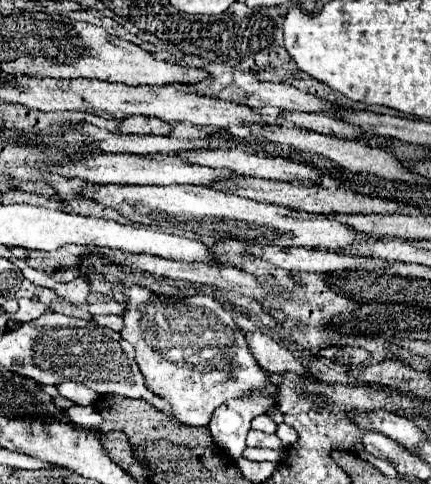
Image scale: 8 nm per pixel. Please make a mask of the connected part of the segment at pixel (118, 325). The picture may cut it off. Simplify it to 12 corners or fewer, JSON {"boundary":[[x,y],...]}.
{"boundary":[[91,316],[97,326],[115,332],[123,328],[121,316]]}

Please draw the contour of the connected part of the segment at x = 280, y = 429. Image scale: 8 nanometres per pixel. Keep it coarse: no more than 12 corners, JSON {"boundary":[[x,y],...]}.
{"boundary":[[287,424],[277,426],[283,448],[297,442],[297,432]]}

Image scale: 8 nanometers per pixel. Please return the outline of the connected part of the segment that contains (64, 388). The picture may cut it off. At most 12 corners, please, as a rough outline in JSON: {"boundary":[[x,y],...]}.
{"boundary":[[73,380],[57,384],[63,398],[77,406],[95,404],[97,392]]}

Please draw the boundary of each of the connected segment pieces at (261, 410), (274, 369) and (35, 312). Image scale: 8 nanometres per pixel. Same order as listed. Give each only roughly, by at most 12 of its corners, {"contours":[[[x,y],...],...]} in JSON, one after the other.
{"contours":[[[253,394],[223,402],[211,416],[213,442],[235,460],[251,420],[273,406]],[[247,332],[247,344],[259,366],[283,376],[311,374],[271,336]],[[19,300],[17,322],[31,322],[51,308],[43,302]]]}

